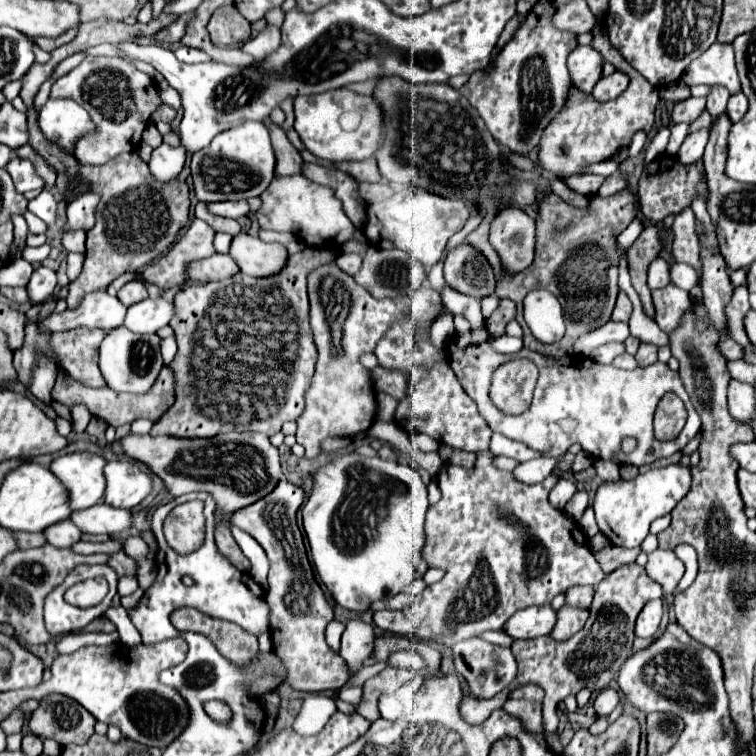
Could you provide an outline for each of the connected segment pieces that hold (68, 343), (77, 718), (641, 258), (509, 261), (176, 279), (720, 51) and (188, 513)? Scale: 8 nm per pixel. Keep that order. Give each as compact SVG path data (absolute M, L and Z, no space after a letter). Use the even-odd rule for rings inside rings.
M28 322L26 324L26 340L24 346L16 352L16 372L20 382L30 388L32 382L32 370L34 370L34 360L38 354L46 356L48 360L52 360L54 364L58 364L68 376L72 376L76 382L84 384L84 386L92 386L92 388L102 388L106 386L106 380L98 368L98 346L104 340L106 332L104 330L90 330L90 328L74 328L74 330L66 330L66 332L40 332L40 326L36 322Z
M48 694L40 700L36 712L28 720L32 734L40 738L54 738L62 746L84 744L94 734L96 718L78 706L72 698Z
M658 226L654 230L644 230L628 252L628 270L632 276L632 286L640 296L644 314L650 316L652 320L654 320L654 304L650 298L650 288L646 286L646 272L650 262L658 258L662 252L662 240L658 240L658 236L660 236Z
M500 206L490 228L490 244L500 254L506 272L522 272L534 258L534 220L516 206Z
M194 218L188 226L186 234L170 248L170 252L154 262L154 266L146 266L142 270L142 280L148 284L156 284L160 288L174 288L186 282L186 266L194 260L202 260L214 254L214 230L204 222Z
M716 42L702 54L702 58L694 60L688 68L682 80L688 86L696 84L710 84L710 86L724 86L730 94L738 94L740 88L740 78L736 72L736 62L734 62L734 48L732 44L720 44Z
M186 502L176 506L164 522L166 542L176 552L194 552L204 542L204 506Z

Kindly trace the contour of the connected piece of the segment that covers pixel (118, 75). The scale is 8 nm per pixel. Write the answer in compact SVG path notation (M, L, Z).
M86 56L76 68L52 84L50 98L70 98L78 102L98 126L98 136L84 138L76 144L74 156L80 164L106 164L122 152L136 150L150 114L162 104L156 84L148 74L126 60L108 56Z

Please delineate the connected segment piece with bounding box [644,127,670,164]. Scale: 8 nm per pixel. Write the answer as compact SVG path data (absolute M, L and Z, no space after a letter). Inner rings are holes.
M662 127L654 136L648 149L645 152L645 164L655 160L665 152L665 148L669 142L669 138L670 129L668 127Z

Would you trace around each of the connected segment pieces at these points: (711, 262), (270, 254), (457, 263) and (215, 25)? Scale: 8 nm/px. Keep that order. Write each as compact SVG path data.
M700 246L700 262L702 262L702 274L700 274L700 286L704 292L704 306L716 326L716 330L722 330L726 324L724 306L730 302L732 296L732 284L726 272L726 262L720 254L714 254L706 250L706 246Z
M236 234L228 252L240 266L240 272L250 276L270 276L284 268L288 252L282 244L262 242L258 236Z
M466 242L448 250L444 258L444 278L454 290L478 300L494 294L496 286L492 266L486 256Z
M222 6L218 8L210 22L208 32L212 38L212 44L216 46L236 46L250 38L250 22L238 14L236 6Z

